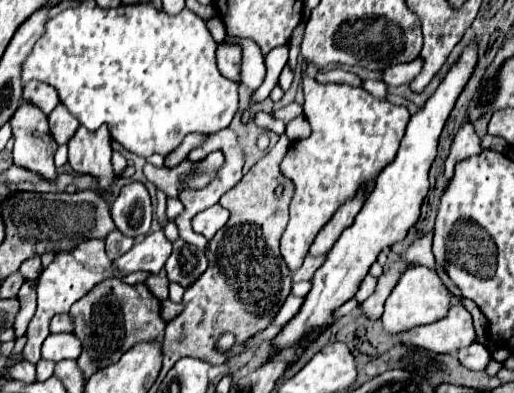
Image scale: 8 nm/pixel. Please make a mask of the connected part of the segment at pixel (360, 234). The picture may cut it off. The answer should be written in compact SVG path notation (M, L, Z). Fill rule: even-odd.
M472 42L464 48L456 64L442 78L440 86L436 88L436 94L430 96L430 100L410 118L396 158L378 174L374 188L370 190L364 202L364 208L358 212L354 224L342 232L342 236L336 240L332 250L328 252L326 262L316 270L312 278L312 290L306 296L300 312L274 338L274 344L278 348L292 346L300 338L304 338L310 330L316 330L322 326L326 328L332 322L332 310L342 306L354 296L360 282L368 274L368 268L376 262L376 256L380 254L380 250L404 240L408 230L416 224L420 216L422 200L430 188L428 170L436 158L438 138L442 134L442 128L452 112L452 106L458 94L462 92L462 86L470 80L470 74L474 72L476 60L478 60L478 46Z

